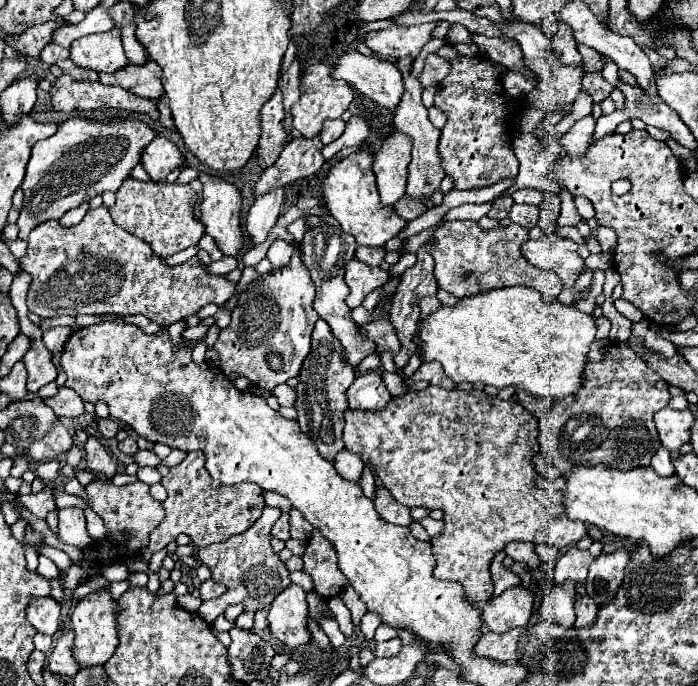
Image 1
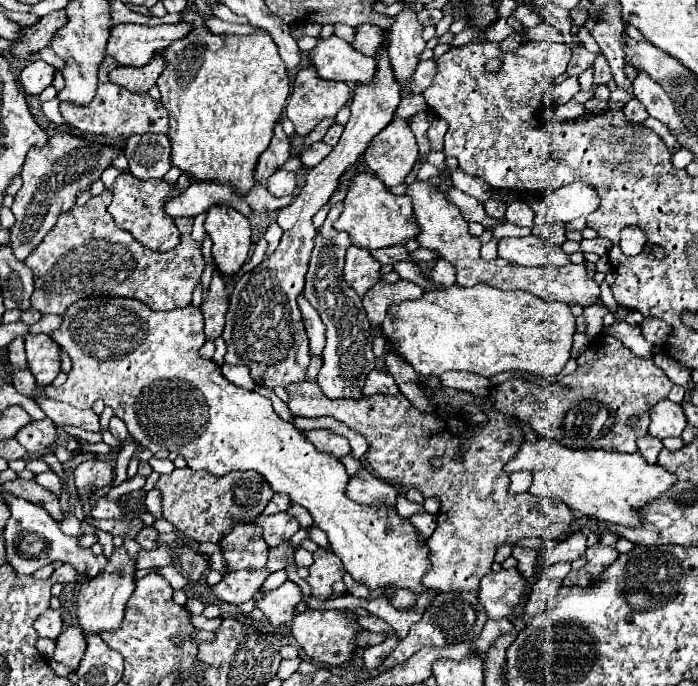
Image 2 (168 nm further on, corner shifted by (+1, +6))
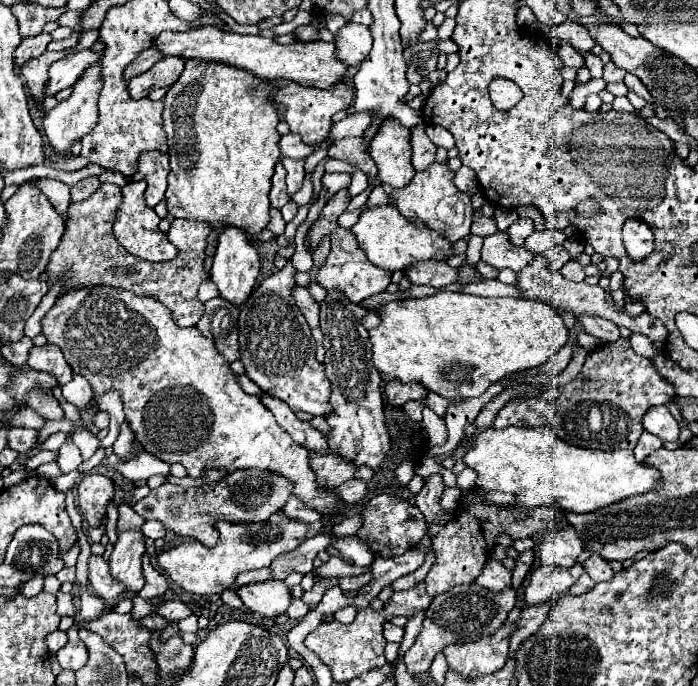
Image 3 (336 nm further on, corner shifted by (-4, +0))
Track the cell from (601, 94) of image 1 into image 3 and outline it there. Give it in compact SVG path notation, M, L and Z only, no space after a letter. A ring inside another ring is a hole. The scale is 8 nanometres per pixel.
M605 64L605 72L603 72L603 80L605 82L621 82L623 80L623 76L625 76L627 72L623 72L623 70L619 70L615 64Z

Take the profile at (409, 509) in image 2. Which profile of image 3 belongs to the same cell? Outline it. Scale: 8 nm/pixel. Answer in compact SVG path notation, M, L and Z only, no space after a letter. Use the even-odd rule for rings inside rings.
M403 462L395 470L395 478L397 478L397 484L399 486L407 486L413 476L415 476L415 470L413 470L413 464L411 462Z

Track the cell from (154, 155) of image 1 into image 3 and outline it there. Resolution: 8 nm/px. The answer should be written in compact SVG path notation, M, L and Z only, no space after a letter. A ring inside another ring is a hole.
M141 152L139 156L139 172L133 174L133 181L145 180L145 200L151 208L155 208L167 190L167 174L169 174L169 154L167 152Z

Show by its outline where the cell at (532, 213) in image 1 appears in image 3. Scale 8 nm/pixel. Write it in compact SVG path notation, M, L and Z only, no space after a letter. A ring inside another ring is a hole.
M517 218L509 228L507 228L507 234L511 238L513 244L517 246L523 246L523 240L533 232L533 220L531 218Z

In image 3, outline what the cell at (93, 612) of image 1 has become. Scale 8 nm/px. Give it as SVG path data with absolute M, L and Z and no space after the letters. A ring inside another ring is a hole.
M141 530L119 532L117 544L109 558L111 576L127 588L127 592L139 592L145 584L141 556L145 552L145 536Z

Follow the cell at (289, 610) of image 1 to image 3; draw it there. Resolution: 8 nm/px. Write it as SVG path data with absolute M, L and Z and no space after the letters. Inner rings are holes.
M279 580L247 584L247 586L239 588L237 594L241 596L241 600L247 608L251 608L253 612L267 616L267 618L277 618L277 616L285 614L293 600L291 590Z

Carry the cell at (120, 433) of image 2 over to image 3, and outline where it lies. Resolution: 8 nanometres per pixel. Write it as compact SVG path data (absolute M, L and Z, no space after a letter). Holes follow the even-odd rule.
M111 390L111 392L103 394L103 396L97 400L97 406L99 406L99 410L109 412L109 416L111 416L109 434L101 440L101 448L109 448L109 446L113 446L113 442L117 440L117 436L119 436L119 426L121 426L121 424L123 424L123 420L125 420L123 404L121 404L119 392Z

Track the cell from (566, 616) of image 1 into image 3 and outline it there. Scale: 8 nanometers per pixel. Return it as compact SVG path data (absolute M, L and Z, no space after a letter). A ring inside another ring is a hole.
M539 566L531 572L529 586L525 590L525 602L527 606L541 606L549 602L553 596L563 594L571 588L573 576L567 568L555 568L555 566Z

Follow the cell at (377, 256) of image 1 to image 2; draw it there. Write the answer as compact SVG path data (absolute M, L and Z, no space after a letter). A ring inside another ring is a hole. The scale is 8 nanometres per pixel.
M390 246L390 248L386 248L386 250L374 250L372 256L374 256L380 264L390 264L390 266L394 266L396 262L402 262L402 260L412 262L412 256L410 256L410 252L408 252L404 246Z

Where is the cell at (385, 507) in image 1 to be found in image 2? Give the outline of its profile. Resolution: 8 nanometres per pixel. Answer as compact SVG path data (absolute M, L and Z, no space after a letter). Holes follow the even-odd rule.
M360 470L356 476L350 478L346 486L346 496L354 502L362 504L396 504L396 488L388 486L388 482L378 480L368 470Z

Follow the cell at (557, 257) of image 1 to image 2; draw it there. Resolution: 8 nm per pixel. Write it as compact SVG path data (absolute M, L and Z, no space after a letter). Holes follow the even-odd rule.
M530 234L524 238L502 238L498 240L498 256L522 266L564 266L568 264L568 254L562 252L562 248L548 246L542 238Z

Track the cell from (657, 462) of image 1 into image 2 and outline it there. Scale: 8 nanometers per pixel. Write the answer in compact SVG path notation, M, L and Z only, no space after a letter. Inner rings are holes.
M650 434L638 438L638 452L642 454L642 458L644 458L646 462L654 464L656 458L658 458L658 452L660 452L660 450L662 450L662 442L660 442L660 438L654 438L654 436L650 436Z

